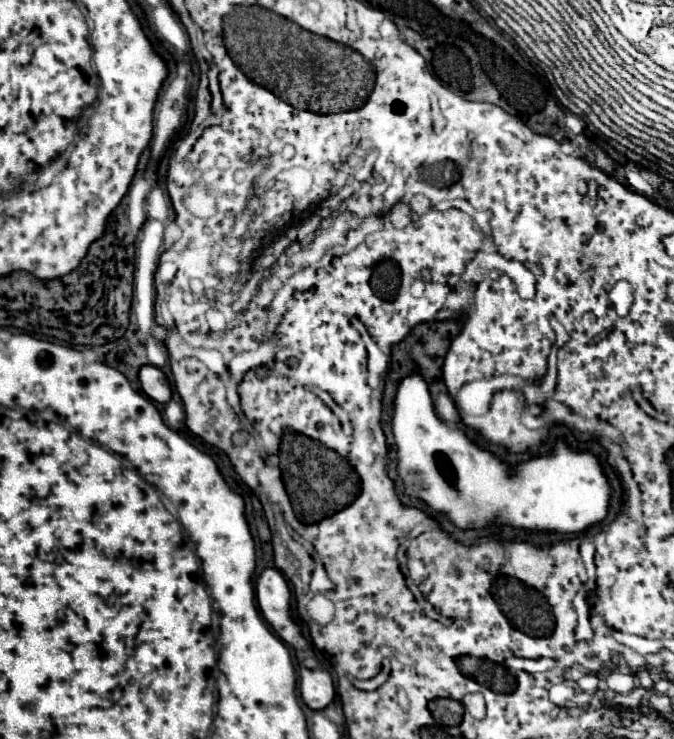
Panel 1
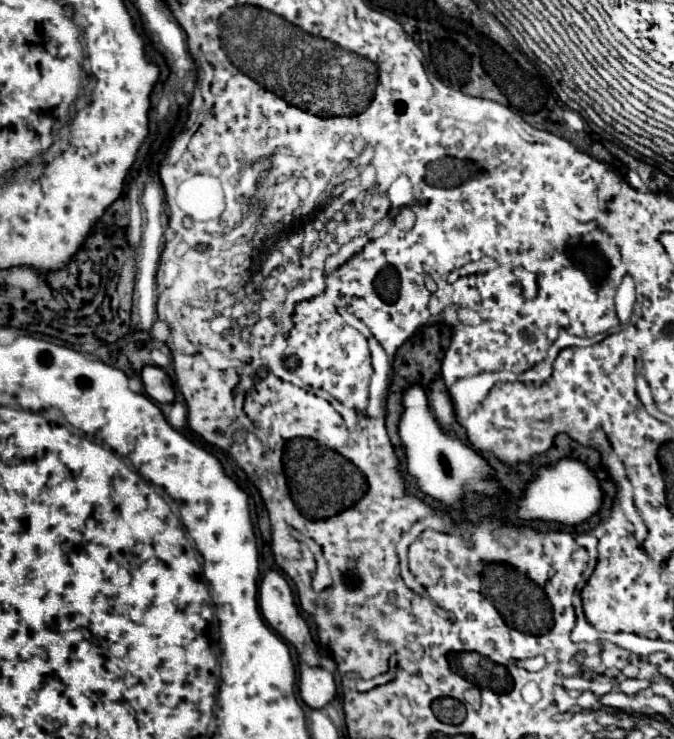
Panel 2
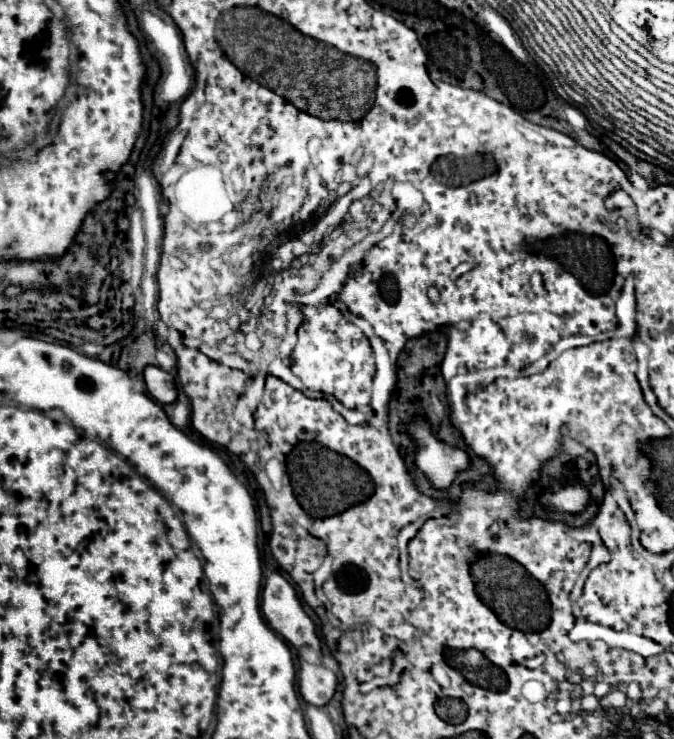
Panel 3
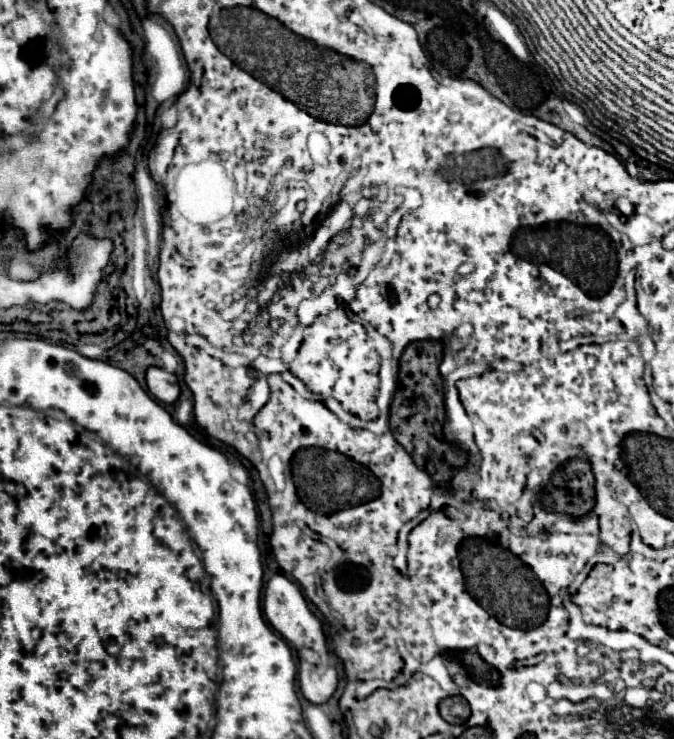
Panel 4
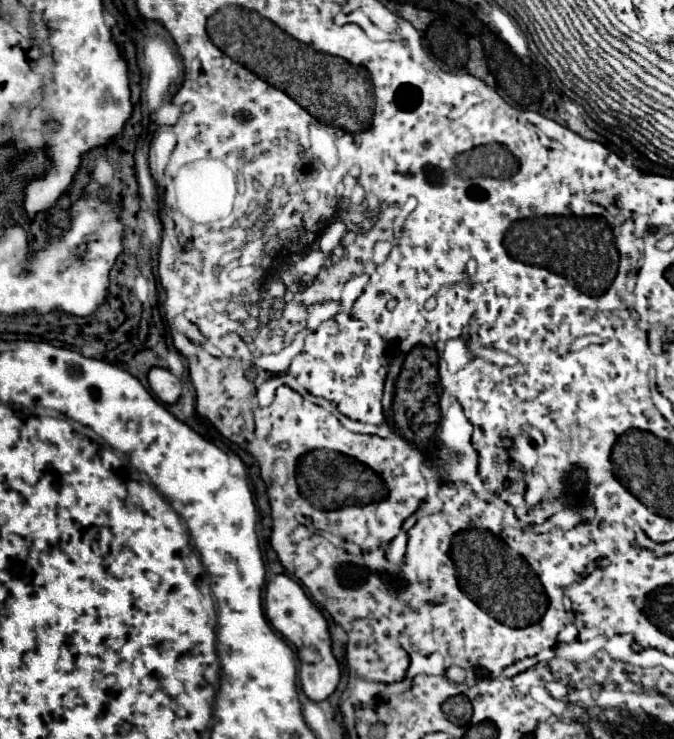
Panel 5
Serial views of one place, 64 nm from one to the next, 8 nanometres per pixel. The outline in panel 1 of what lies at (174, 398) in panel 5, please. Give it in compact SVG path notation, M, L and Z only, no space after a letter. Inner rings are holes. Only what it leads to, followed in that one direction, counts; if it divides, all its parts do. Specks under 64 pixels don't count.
M142 366L140 368L140 384L146 396L154 402L170 402L172 398L172 388L164 372L156 366Z

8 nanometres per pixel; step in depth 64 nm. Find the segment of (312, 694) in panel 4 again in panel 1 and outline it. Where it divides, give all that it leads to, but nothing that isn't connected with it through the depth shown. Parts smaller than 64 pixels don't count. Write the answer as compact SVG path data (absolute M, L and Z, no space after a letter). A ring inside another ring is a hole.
M299 669L301 685L300 696L304 704L312 710L322 710L332 702L336 688L329 672L325 669Z

